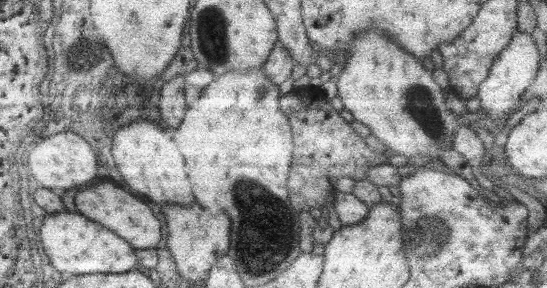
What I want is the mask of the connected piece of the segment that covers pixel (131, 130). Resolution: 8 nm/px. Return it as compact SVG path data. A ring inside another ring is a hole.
M134 121L124 127L118 127L112 135L112 159L116 163L118 175L122 177L128 191L138 197L146 197L152 203L158 203L160 206L162 204L192 204L194 197L191 193L190 182L186 181L187 175L182 167L184 159L176 151L177 147L172 143L172 138L166 137L164 131L168 130L160 129L156 123L150 123L150 121Z

